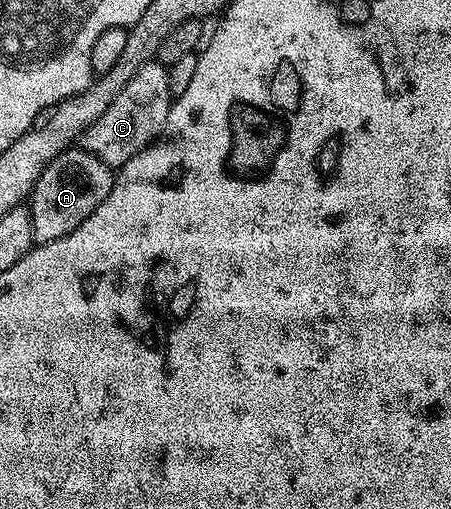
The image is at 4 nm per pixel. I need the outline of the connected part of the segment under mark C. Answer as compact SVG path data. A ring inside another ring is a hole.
M156 60L147 62L121 88L121 96L93 120L86 130L79 135L77 142L84 150L91 154L96 154L107 166L118 168L124 166L137 152L141 152L146 146L158 139L163 132L163 126L167 122L167 117L171 111L173 95L171 92L171 75L168 67L161 65Z

